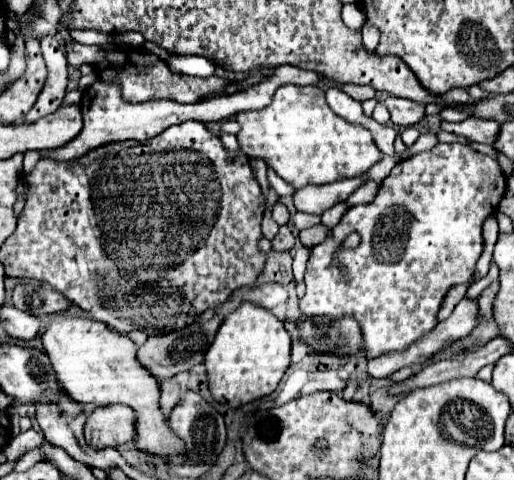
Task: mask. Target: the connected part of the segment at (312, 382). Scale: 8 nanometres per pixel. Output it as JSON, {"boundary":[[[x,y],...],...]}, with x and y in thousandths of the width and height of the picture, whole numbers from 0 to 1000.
{"boundary":[[[628,773],[628,777],[601,777],[601,794],[586,810],[586,823],[609,819],[609,815],[663,815],[671,802],[656,785],[652,773]]]}

